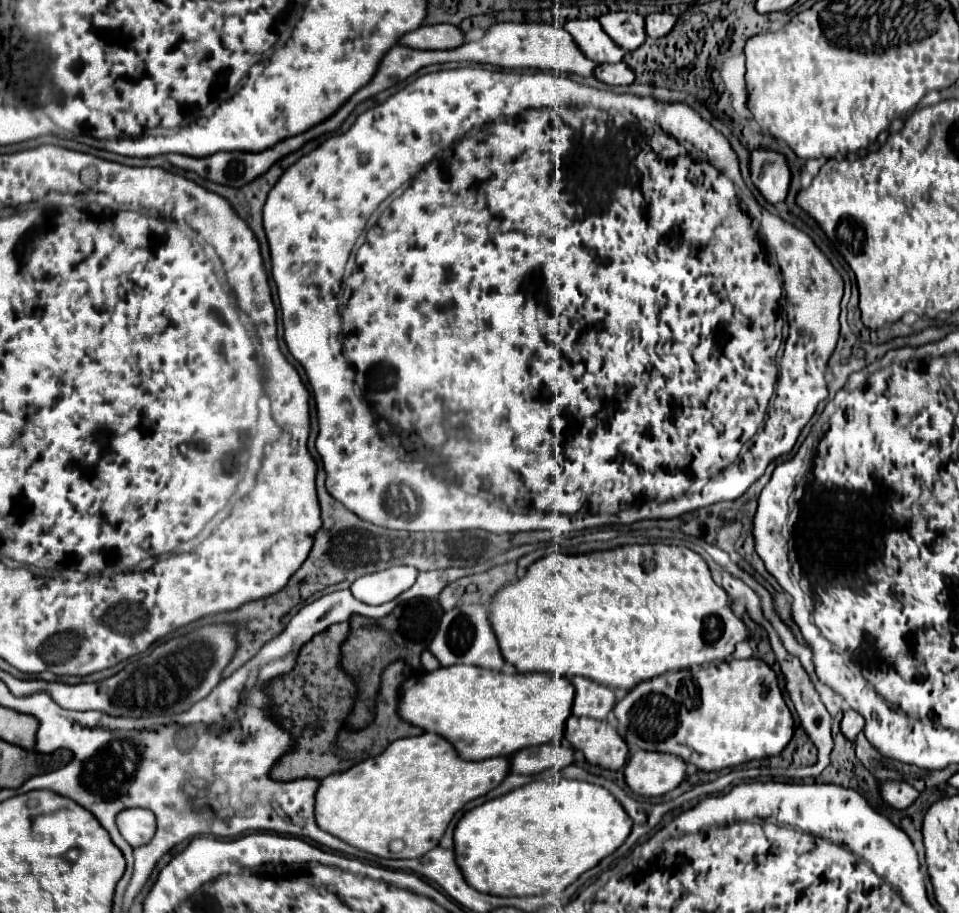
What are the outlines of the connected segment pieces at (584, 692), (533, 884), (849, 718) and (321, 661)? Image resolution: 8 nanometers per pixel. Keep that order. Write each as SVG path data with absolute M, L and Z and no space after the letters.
M576 677L572 683L576 689L574 707L572 707L574 715L604 719L612 711L616 697L610 687L598 685L598 683L584 679L584 677Z
M552 777L532 781L468 811L454 831L454 853L466 881L480 893L498 897L528 897L542 895L556 883L560 889L566 889L582 873L596 867L604 857L612 855L626 841L630 829L630 815L610 791L586 781Z
M848 709L848 711L844 713L844 719L842 719L840 727L842 727L842 733L844 733L850 741L854 741L856 735L864 729L864 719L862 719L862 715L860 715L858 711Z
M338 623L338 625L332 625L328 627L324 633L320 635L314 635L300 651L298 655L298 661L296 661L296 667L294 671L290 671L288 675L284 677L278 677L276 681L270 683L270 689L268 693L272 695L274 699L274 711L276 711L276 717L278 721L296 737L296 751L294 753L288 753L284 755L278 765L274 765L272 769L272 779L276 781L294 781L294 779L324 779L336 771L346 771L350 769L352 765L364 761L364 759L370 759L370 757L376 757L378 753L382 753L392 741L396 739L402 739L402 737L412 737L412 735L422 735L424 731L402 721L398 717L398 689L402 685L402 681L406 681L406 677L412 675L412 669L406 661L394 661L388 665L388 669L384 669L382 673L382 685L380 685L380 691L378 691L378 697L376 697L376 717L374 721L366 727L366 729L350 729L346 725L346 719L352 711L352 705L354 705L354 699L356 699L356 685L354 685L354 679L348 679L348 673L342 669L340 661L342 661L342 653L340 653L340 647L342 643L346 641L350 633L350 627L348 623Z

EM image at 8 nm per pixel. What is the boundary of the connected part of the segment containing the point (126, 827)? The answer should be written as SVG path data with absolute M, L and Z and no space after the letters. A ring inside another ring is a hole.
M134 807L134 809L124 809L116 817L116 825L120 835L132 845L140 847L146 845L154 833L156 833L156 817L152 811Z

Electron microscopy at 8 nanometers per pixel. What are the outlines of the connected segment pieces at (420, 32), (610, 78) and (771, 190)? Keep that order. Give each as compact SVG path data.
M424 25L400 39L414 49L456 49L464 43L464 33L456 25Z
M604 63L604 65L598 65L596 71L594 71L596 79L608 83L608 85L630 85L634 83L634 71L626 65L626 63Z
M768 149L752 151L750 173L754 185L768 203L776 205L786 199L790 187L790 167L782 153Z

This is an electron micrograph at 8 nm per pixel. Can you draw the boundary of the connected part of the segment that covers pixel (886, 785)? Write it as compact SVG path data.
M882 781L880 783L880 797L894 809L906 809L918 797L918 791L904 783L904 781Z

